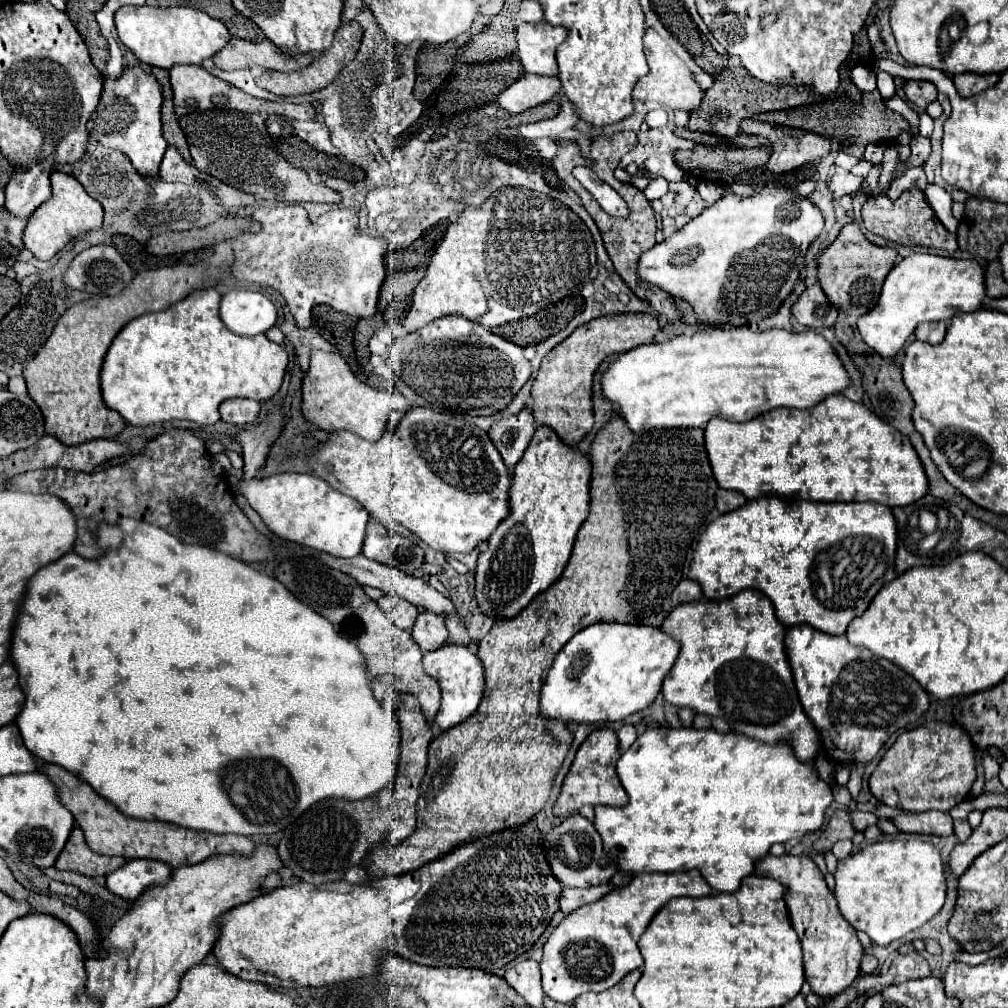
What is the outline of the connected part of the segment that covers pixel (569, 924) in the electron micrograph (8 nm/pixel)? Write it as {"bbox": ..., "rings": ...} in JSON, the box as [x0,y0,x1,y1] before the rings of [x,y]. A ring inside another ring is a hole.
{"bbox":[540,871,712,1005],"rings":[[[699,871],[682,873],[652,873],[636,875],[630,885],[614,889],[600,897],[600,901],[582,905],[562,919],[544,943],[544,957],[540,961],[544,993],[560,1003],[572,1005],[576,997],[588,991],[606,991],[614,987],[630,971],[642,967],[638,939],[652,921],[652,917],[672,899],[680,895],[704,897],[712,889],[704,885]]]}

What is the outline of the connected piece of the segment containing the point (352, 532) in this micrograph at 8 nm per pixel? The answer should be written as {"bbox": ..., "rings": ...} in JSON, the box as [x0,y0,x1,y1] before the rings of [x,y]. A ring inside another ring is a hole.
{"bbox":[232,469,368,557],"rings":[[[232,469],[236,491],[258,511],[266,527],[282,539],[312,547],[332,557],[356,557],[362,551],[368,511],[352,497],[332,489],[312,473],[276,473],[264,479],[244,479],[242,469]]]}

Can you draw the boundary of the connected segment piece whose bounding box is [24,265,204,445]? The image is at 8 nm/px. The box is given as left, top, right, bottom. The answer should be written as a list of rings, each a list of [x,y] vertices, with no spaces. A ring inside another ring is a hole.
[[[160,267],[138,273],[128,287],[114,297],[94,297],[66,309],[48,341],[24,367],[28,395],[36,401],[44,415],[46,433],[58,437],[64,445],[80,445],[90,439],[116,437],[126,427],[126,421],[120,413],[110,411],[100,395],[100,367],[112,339],[128,321],[144,313],[164,311],[172,303],[182,301],[190,291],[202,289],[202,279],[202,267]]]

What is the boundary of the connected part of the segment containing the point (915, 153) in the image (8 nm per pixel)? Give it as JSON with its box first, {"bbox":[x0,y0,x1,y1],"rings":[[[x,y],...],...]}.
{"bbox":[902,135,930,169],"rings":[[[916,135],[910,141],[910,149],[912,149],[910,157],[906,161],[902,161],[902,163],[906,165],[906,169],[920,167],[928,159],[928,155],[930,155],[930,139],[926,139],[922,135]]]}

